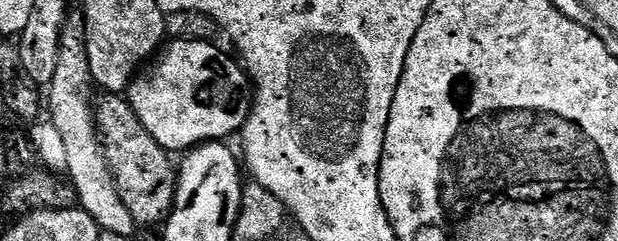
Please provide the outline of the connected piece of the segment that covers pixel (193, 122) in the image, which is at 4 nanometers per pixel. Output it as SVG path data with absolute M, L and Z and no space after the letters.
M176 40L171 44L173 46L168 51L165 49L159 55L160 66L154 67L148 78L137 77L126 91L127 100L142 120L146 132L154 136L154 140L163 150L188 152L206 142L228 140L235 130L236 133L243 131L244 123L247 122L254 105L254 86L245 67L235 57L232 59L226 51L219 50L215 41Z

